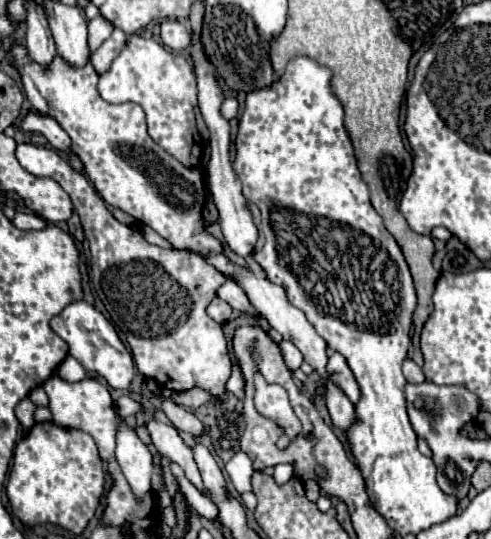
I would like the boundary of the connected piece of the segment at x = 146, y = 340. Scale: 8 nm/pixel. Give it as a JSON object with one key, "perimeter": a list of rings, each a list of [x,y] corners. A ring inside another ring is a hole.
{"perimeter":[[[20,142],[16,146],[16,158],[30,174],[54,178],[72,198],[90,242],[94,290],[106,306],[114,326],[124,334],[138,372],[172,392],[200,386],[210,394],[220,396],[220,402],[224,402],[226,394],[220,392],[230,376],[232,360],[222,324],[212,320],[206,314],[206,308],[218,288],[226,282],[226,276],[194,252],[152,246],[138,228],[120,224],[86,176],[74,172],[58,152]]]}

